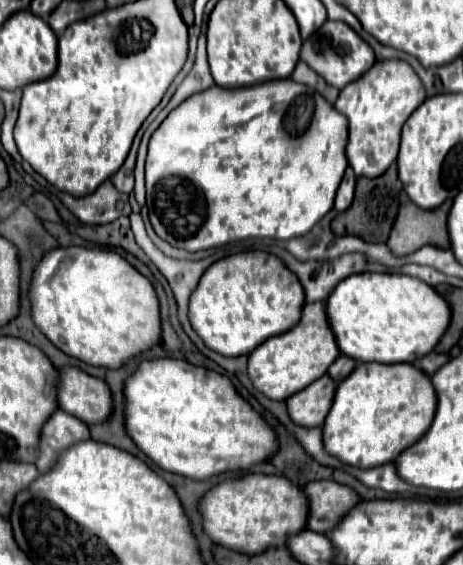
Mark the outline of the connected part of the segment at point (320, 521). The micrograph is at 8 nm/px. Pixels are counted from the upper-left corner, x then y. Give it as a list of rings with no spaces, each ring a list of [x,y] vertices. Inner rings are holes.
[[[312,481],[304,487],[310,501],[308,529],[316,533],[326,533],[356,501],[362,501],[360,495],[336,481]]]

